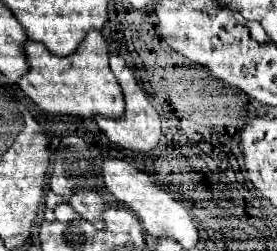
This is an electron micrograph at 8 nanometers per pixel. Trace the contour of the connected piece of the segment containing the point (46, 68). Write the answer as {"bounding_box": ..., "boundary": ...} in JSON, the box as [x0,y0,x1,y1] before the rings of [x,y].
{"bounding_box":[17,30,123,118],"boundary":[[[91,30],[77,50],[65,58],[51,54],[41,42],[33,40],[25,42],[23,52],[27,56],[29,72],[21,76],[17,84],[45,112],[73,114],[83,118],[93,118],[95,114],[117,118],[123,114],[123,92],[109,68],[109,50],[99,30]]]}

